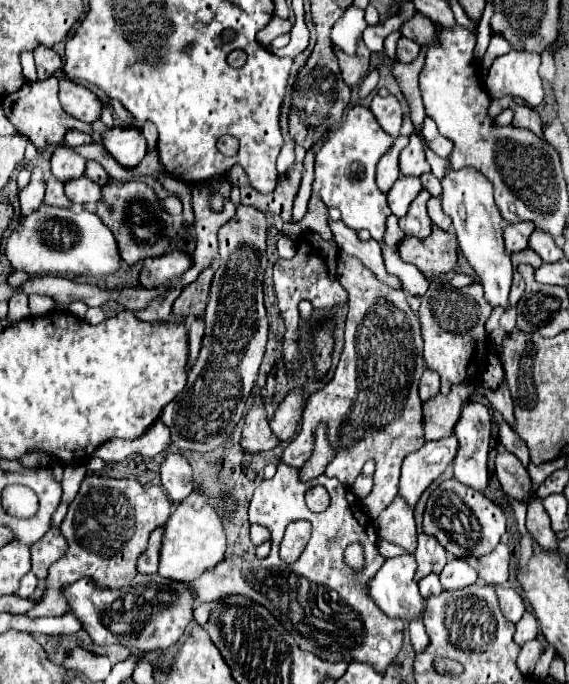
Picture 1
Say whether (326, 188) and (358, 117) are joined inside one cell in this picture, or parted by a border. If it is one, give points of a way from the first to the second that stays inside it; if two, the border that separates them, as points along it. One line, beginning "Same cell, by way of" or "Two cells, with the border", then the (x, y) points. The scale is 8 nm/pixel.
Same cell, by way of (328, 149)

